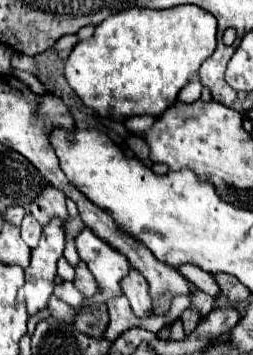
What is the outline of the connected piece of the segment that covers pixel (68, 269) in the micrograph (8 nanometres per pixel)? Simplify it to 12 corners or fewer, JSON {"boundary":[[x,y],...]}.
{"boundary":[[65,257],[57,262],[57,274],[64,281],[74,281],[75,270]]}

